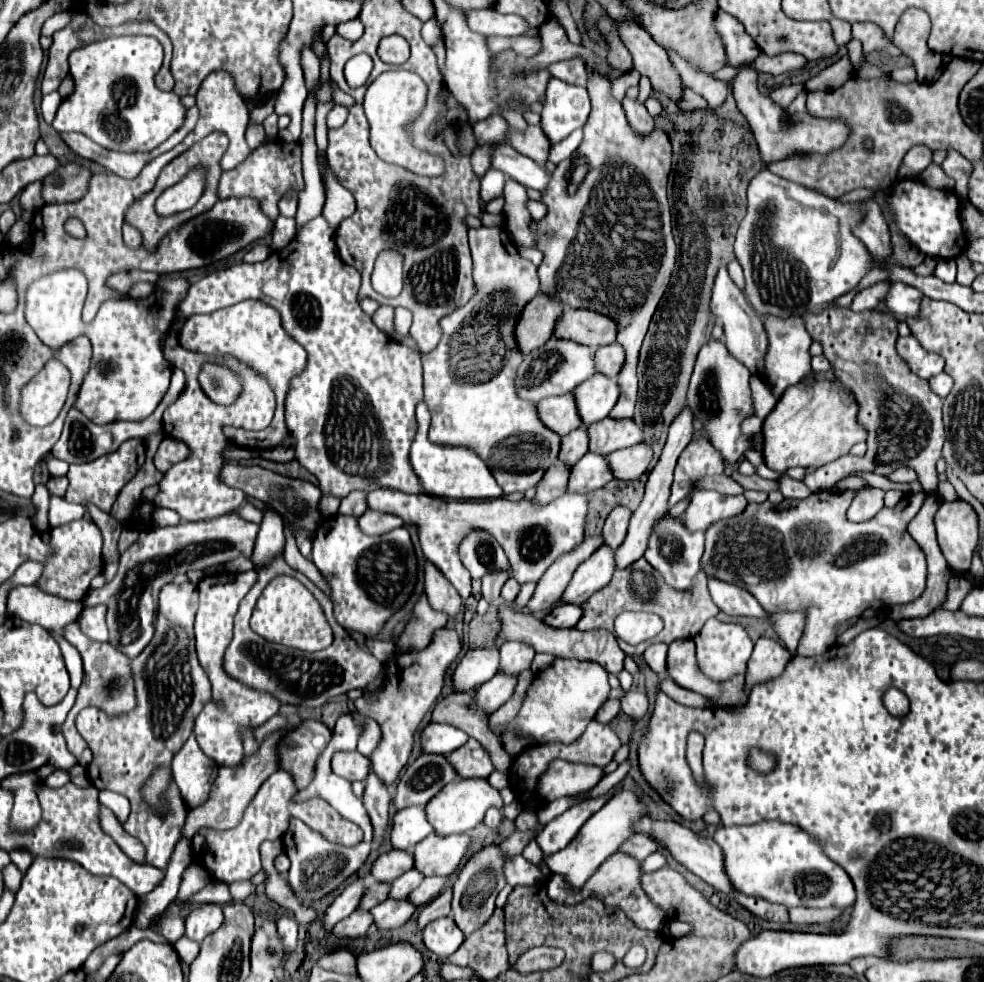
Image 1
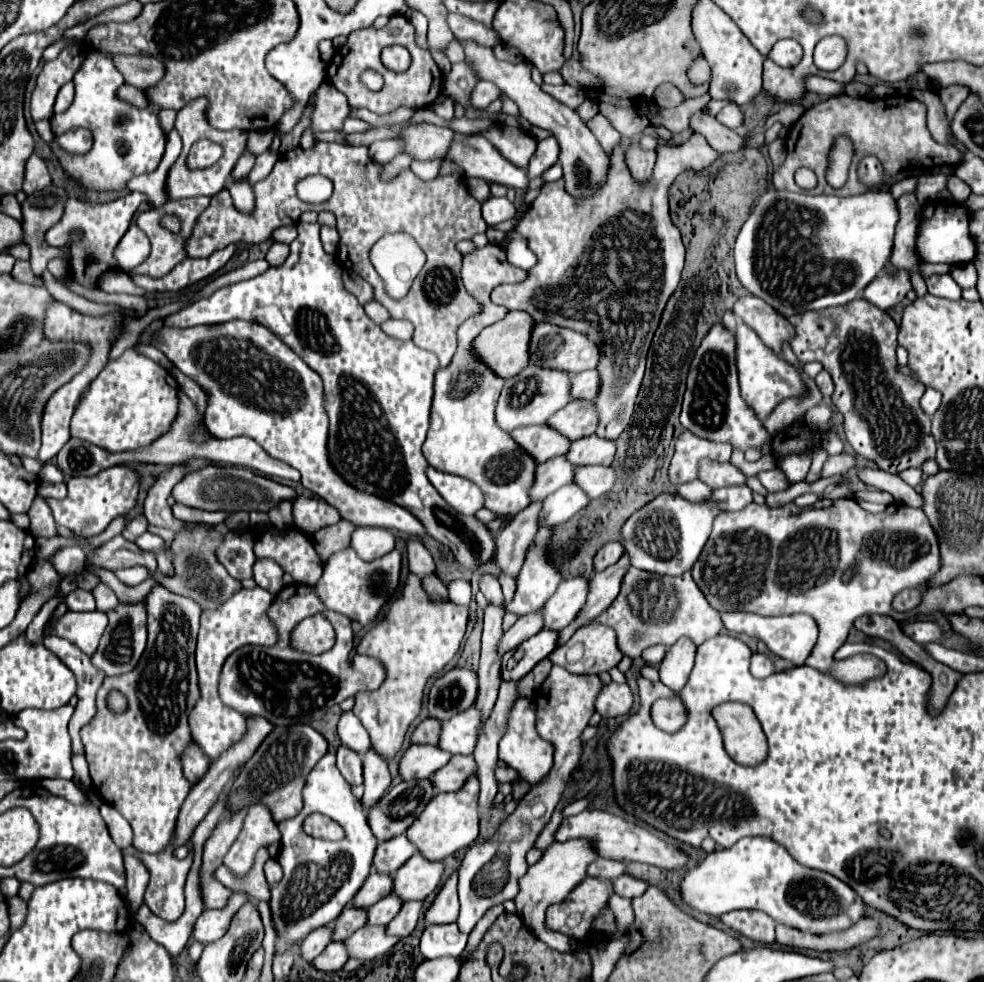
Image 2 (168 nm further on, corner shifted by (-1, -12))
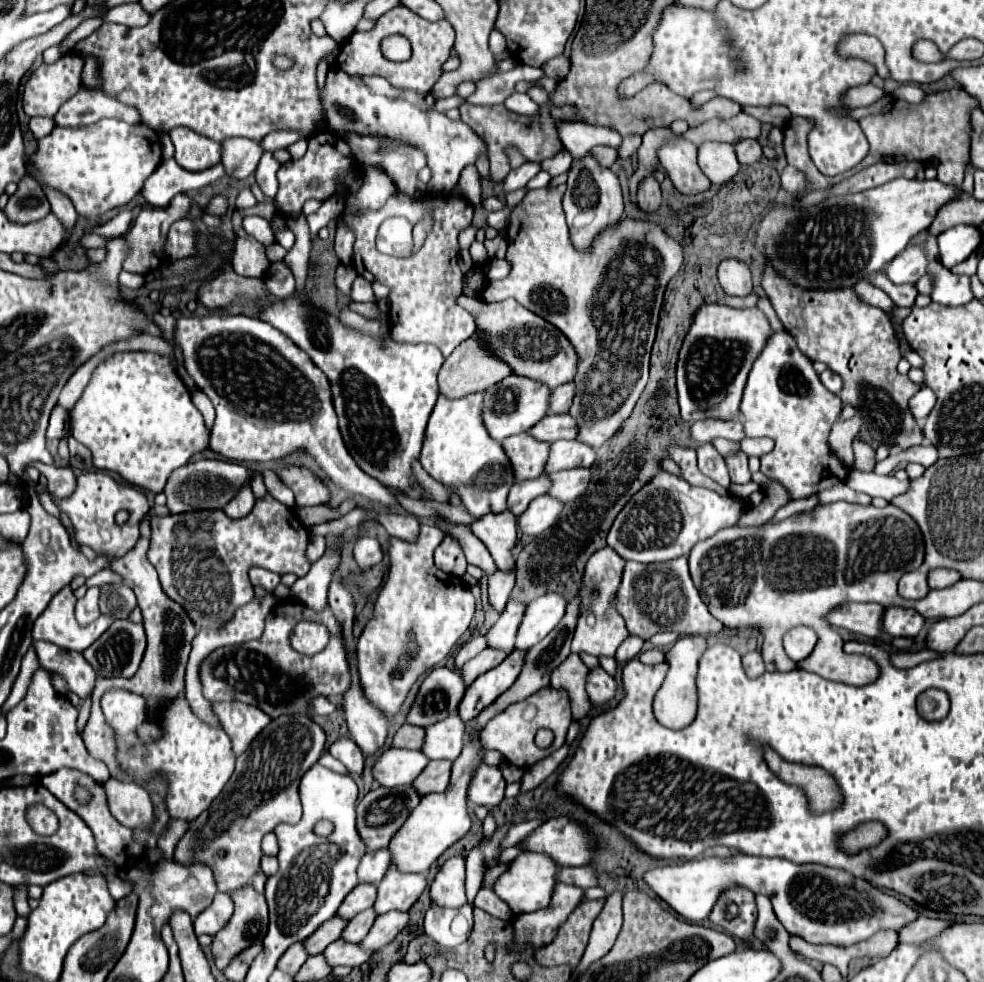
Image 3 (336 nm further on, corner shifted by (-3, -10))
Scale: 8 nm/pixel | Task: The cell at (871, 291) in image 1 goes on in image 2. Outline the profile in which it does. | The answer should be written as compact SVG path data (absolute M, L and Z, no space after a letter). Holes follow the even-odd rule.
M901 270L901 274L895 278L889 274L877 276L877 280L873 280L873 284L869 284L869 288L865 288L861 298L881 310L891 310L907 296L909 290L911 290L909 272Z

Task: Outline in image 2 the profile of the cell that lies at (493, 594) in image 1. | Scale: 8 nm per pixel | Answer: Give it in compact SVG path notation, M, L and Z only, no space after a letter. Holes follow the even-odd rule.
M531 502L529 508L521 510L513 520L505 524L505 528L497 536L497 552L495 562L501 574L517 576L521 564L525 560L525 552L533 542L533 536L539 528L539 512L543 502Z

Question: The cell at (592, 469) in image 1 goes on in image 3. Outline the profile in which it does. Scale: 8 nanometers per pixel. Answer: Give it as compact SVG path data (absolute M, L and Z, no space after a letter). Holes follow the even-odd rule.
M547 494L535 498L527 510L519 516L517 524L519 524L519 530L527 536L539 536L541 532L545 532L547 528L551 528L557 520L559 520L559 514L563 510L563 504Z

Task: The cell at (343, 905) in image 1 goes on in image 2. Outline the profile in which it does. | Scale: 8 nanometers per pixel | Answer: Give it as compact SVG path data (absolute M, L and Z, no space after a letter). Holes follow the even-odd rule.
M327 924L327 926L321 926L313 932L309 932L309 936L301 942L301 952L303 952L303 958L305 960L313 960L321 954L321 950L325 950L325 946L331 942L331 936L333 936L333 924Z

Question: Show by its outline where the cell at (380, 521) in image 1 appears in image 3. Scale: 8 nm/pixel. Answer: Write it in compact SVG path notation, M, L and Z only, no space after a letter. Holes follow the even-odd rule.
M359 538L355 542L355 562L361 570L369 570L373 564L379 564L383 560L381 546L375 538Z

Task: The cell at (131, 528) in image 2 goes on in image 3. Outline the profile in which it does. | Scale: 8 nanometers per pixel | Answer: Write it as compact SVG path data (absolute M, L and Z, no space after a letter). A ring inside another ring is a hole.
M87 472L81 474L77 480L77 490L71 498L59 502L59 508L69 514L75 532L77 532L77 544L93 548L95 554L125 554L131 550L140 536L139 522L149 512L149 502L145 494L129 484L117 482L115 478L107 476L105 472ZM119 510L129 512L129 520L125 524L115 522L115 514Z

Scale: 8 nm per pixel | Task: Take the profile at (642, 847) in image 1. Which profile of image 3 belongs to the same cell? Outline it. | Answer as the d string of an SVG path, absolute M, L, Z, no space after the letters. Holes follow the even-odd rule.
M579 866L579 868L559 868L559 880L563 884L575 884L579 888L591 888L597 886L597 878L593 868Z

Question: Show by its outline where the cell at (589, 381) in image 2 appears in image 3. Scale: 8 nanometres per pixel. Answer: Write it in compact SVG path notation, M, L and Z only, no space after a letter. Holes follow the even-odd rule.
M573 382L555 388L551 392L551 410L549 410L549 414L563 414L563 412L567 412L571 402L573 402L573 394L575 394L575 384Z

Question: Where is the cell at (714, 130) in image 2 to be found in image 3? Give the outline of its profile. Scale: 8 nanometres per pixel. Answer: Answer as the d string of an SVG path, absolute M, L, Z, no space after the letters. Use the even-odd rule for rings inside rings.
M743 140L735 144L735 152L741 164L755 164L761 160L761 144L757 140Z

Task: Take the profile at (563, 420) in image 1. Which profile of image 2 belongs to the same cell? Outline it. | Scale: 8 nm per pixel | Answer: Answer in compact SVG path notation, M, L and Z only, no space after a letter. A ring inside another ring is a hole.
M535 424L535 426L521 426L511 432L515 442L525 448L539 464L557 456L565 454L569 450L569 438L561 436L555 428L549 428L549 424Z

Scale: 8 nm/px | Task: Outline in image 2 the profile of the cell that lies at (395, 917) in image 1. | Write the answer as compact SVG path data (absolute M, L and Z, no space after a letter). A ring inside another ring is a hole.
M363 926L359 928L353 936L349 936L345 940L349 956L353 958L361 958L361 960L373 960L381 954L385 954L387 950L391 950L401 938L397 936L389 936L385 932L385 926Z

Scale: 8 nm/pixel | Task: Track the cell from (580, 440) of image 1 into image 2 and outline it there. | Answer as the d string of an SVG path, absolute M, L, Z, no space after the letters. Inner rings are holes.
M555 456L553 460L547 460L545 464L539 464L535 472L535 484L531 488L531 500L543 500L545 496L553 494L565 484L573 482L575 466L569 464L567 456Z

